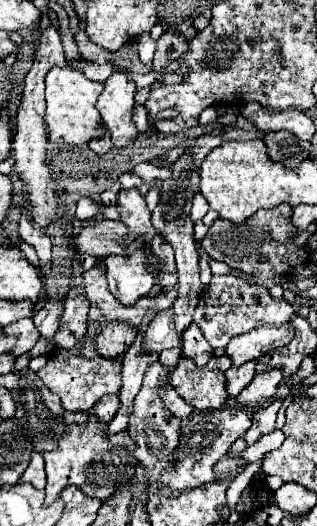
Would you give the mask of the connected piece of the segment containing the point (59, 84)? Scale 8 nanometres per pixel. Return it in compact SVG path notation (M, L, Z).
M53 67L49 75L45 77L47 83L47 115L45 123L49 129L49 141L57 145L83 145L91 139L103 137L101 117L95 109L95 101L103 91L103 83L95 83L83 75L83 71L77 69L59 69Z

